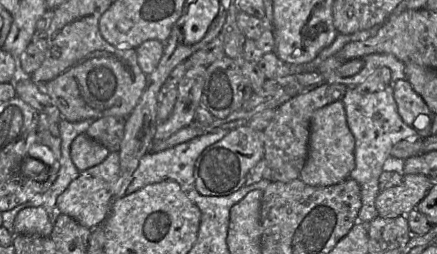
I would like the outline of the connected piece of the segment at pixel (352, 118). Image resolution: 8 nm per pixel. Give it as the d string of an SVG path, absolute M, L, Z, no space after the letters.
M393 82L377 92L360 92L355 87L348 87L342 101L345 105L348 126L355 138L355 168L349 178L357 181L361 188L362 206L358 221L369 224L378 216L375 201L380 192L379 178L389 165L392 147L400 141L416 139L418 135L398 112Z

